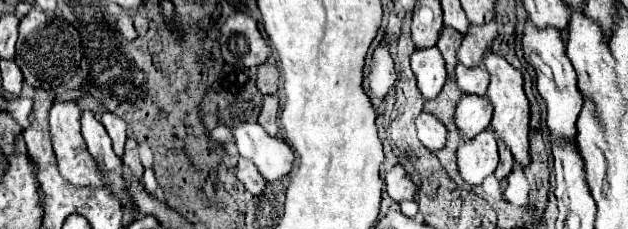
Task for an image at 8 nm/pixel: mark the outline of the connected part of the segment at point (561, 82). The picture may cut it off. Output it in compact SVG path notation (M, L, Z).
M526 17L524 33L522 33L522 49L524 49L524 59L536 69L536 87L548 109L548 129L552 133L552 139L574 141L576 119L584 101L576 85L576 71L572 67L572 61L568 61L564 49L564 35L552 27L536 29L536 25L532 25L532 21L528 21Z

